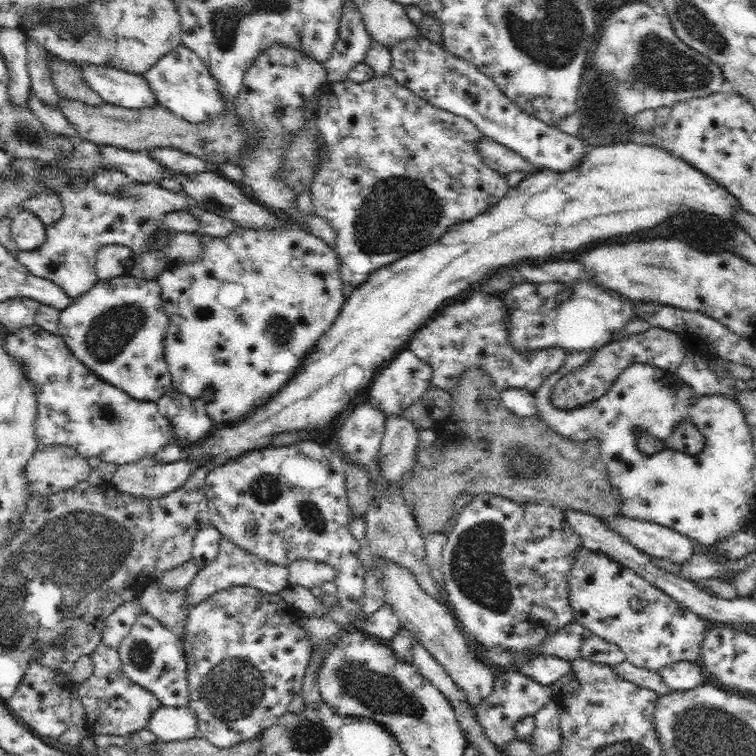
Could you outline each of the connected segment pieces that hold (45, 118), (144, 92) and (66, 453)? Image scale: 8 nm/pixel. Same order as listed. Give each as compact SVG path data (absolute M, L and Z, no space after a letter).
M30 90L30 98L28 98L28 109L36 115L38 121L42 123L42 127L50 135L62 135L62 137L74 142L80 140L77 131L73 124L69 122L69 119L66 118L66 115L60 109L53 109L51 106L44 104L32 90Z
M73 62L84 75L84 81L104 101L128 109L157 104L156 95L146 77L110 66Z
M62 445L37 448L27 460L27 483L31 496L48 498L89 480L92 467L76 449Z

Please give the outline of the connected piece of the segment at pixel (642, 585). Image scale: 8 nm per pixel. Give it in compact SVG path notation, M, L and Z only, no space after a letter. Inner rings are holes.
M580 546L574 556L574 566L567 575L571 606L575 611L575 622L584 626L599 638L616 644L626 655L626 661L636 667L650 671L660 671L666 666L681 661L699 662L702 655L702 642L709 622L692 610L668 596L662 589L644 580L632 569L610 558L607 554L592 551Z

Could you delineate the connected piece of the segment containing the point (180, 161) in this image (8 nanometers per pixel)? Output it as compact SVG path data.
M159 147L150 151L149 154L162 167L182 174L196 174L196 172L206 172L213 168L203 159L171 147Z

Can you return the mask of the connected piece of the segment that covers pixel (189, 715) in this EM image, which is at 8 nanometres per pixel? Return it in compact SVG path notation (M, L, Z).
M161 705L152 713L145 728L155 735L155 740L168 743L174 740L188 740L199 735L197 718L189 705Z

